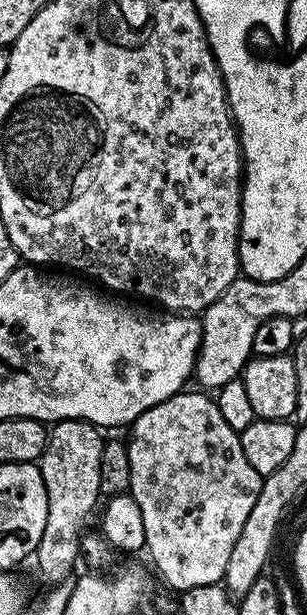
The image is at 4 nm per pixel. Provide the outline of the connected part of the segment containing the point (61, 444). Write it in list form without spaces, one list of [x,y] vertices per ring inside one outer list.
[[[62,419],[60,423],[50,424],[47,433],[47,444],[43,455],[37,460],[41,477],[45,481],[45,493],[49,497],[49,517],[45,517],[45,533],[41,533],[39,547],[35,550],[34,562],[39,562],[39,571],[51,582],[58,585],[68,578],[67,575],[80,562],[79,540],[82,538],[83,525],[91,515],[95,502],[101,499],[101,453],[105,442],[104,432],[94,423],[86,423],[80,419]]]

